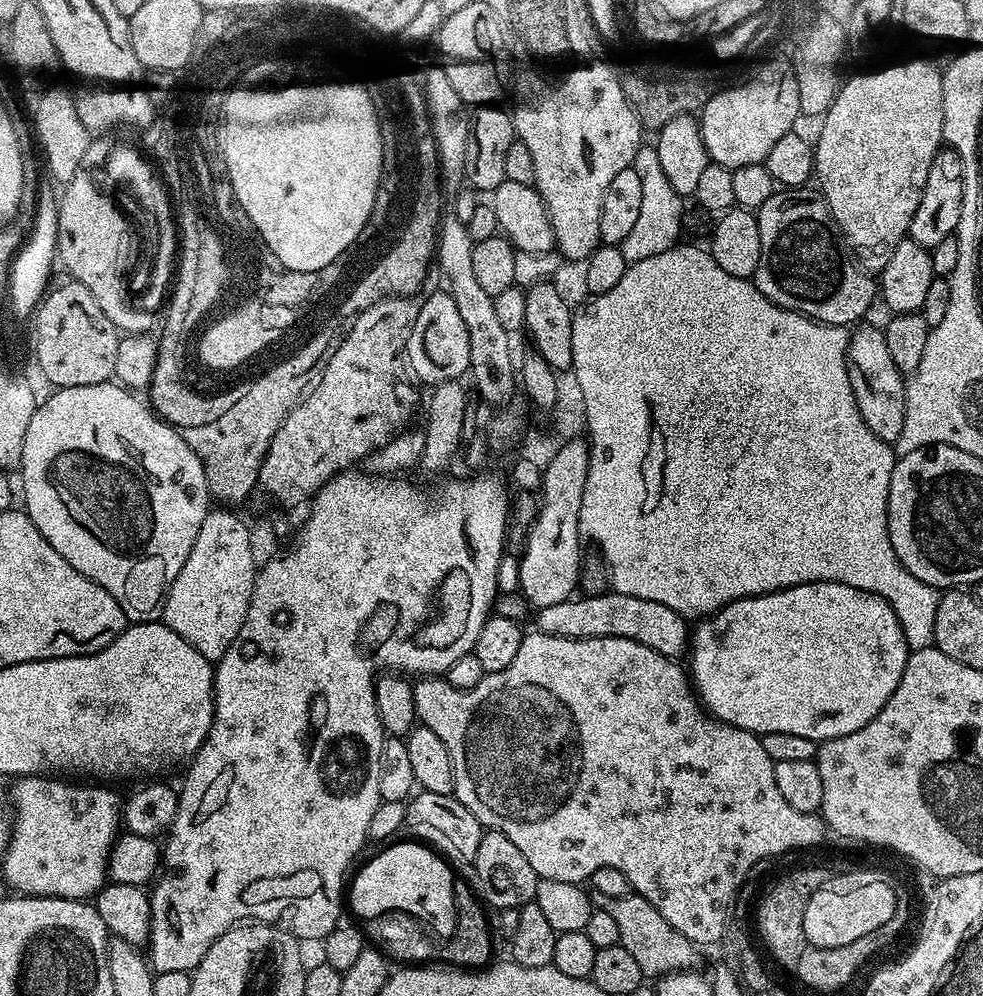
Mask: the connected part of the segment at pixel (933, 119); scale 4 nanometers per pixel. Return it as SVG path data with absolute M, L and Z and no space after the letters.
M900 60L897 64L888 64L885 68L876 68L873 72L860 72L843 81L840 91L836 93L830 110L824 113L822 122L822 138L814 145L816 167L815 179L820 179L819 191L832 212L832 220L835 222L843 243L854 253L855 259L861 268L869 273L878 274L890 262L890 254L894 254L894 246L902 242L908 236L908 227L914 218L914 210L918 210L918 202L922 202L922 190L926 186L926 174L930 174L930 162L934 162L936 153L942 147L944 131L942 130L942 82L944 77L941 69L935 68L928 60Z

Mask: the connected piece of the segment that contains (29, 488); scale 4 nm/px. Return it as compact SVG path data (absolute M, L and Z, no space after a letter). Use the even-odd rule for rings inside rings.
M105 382L103 384L91 384L90 386L70 386L69 388L56 388L49 400L41 399L36 406L34 418L30 418L30 427L26 430L26 443L22 445L22 458L18 475L24 483L22 488L23 507L26 514L38 526L40 533L88 580L94 581L126 614L126 618L132 624L150 624L159 621L164 614L164 598L168 595L174 578L178 578L178 570L190 558L190 550L194 550L194 542L198 538L198 530L202 530L202 522L210 510L210 493L204 467L200 461L197 449L185 437L181 436L172 425L161 420L151 407L139 395L133 394L119 382Z

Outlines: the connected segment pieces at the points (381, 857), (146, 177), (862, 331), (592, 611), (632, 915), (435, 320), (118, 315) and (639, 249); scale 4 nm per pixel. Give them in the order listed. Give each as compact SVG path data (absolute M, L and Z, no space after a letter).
M420 842L411 843L396 844L378 853L353 880L351 877L352 908L364 920L387 914L407 914L437 927L443 936L453 936L456 928L453 869L449 861L431 847Z
M120 144L114 147L106 158L106 176L112 182L126 181L137 200L152 212L152 216L156 222L158 242L156 244L156 252L152 262L148 286L142 296L143 306L146 308L154 308L160 302L161 304L163 303L172 280L178 250L178 228L167 187L158 175L153 163L146 156L146 159L142 156L143 151L141 149L138 150L128 144Z
M861 323L855 329L857 332L853 331L848 337L850 386L854 390L854 398L866 426L870 426L870 430L874 430L878 438L895 442L898 434L902 434L906 376L898 370L898 366L894 366L894 358L886 347L883 331L868 323Z
M607 590L598 596L581 595L581 600L569 598L562 602L554 602L554 606L535 609L535 627L546 634L554 634L562 638L585 640L595 636L621 636L642 642L642 646L650 646L650 650L658 650L658 654L680 658L690 648L690 624L670 606L662 606L662 602L650 602L646 598L634 598L630 594Z
M635 894L623 896L622 898L608 898L597 895L594 900L595 907L601 912L611 914L615 924L618 925L620 945L630 950L630 955L638 962L638 970L646 978L659 978L669 972L686 971L697 967L700 956L697 945L693 944L690 938L686 938L646 898Z
M439 290L432 296L426 296L424 312L420 312L418 322L415 323L415 341L406 355L415 368L417 381L427 386L447 380L459 381L462 374L469 371L470 338L467 336L466 323L448 290Z
M77 174L73 180L67 181L63 185L62 191L58 196L58 226L56 227L56 251L58 253L59 263L64 263L64 268L69 272L71 279L75 281L75 283L81 284L82 286L86 286L86 290L90 290L90 294L94 294L94 302L98 302L99 308L102 310L102 314L106 314L106 318L110 318L110 322L114 327L117 328L121 333L127 334L129 332L142 332L145 331L146 325L144 325L144 320L139 316L138 313L132 309L132 304L128 301L128 271L132 268L132 259L136 256L136 236L132 233L132 224L127 220L126 217L123 216L122 213L116 209L116 204L111 200L108 196L103 196L100 193L100 188L95 184L94 181L91 180L90 177L84 176L85 174Z
M642 146L636 155L634 167L642 178L642 206L635 225L630 229L630 234L618 246L629 264L642 258L654 258L654 254L662 254L676 247L681 239L681 220L686 209L685 201L674 190L674 186L670 186L666 174L662 174L662 166L658 163L655 147Z

